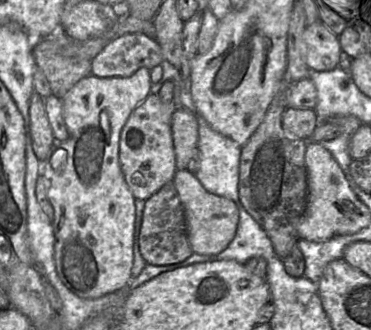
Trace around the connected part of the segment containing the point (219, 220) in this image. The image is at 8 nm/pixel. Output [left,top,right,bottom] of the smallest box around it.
[174,170,239,256]

